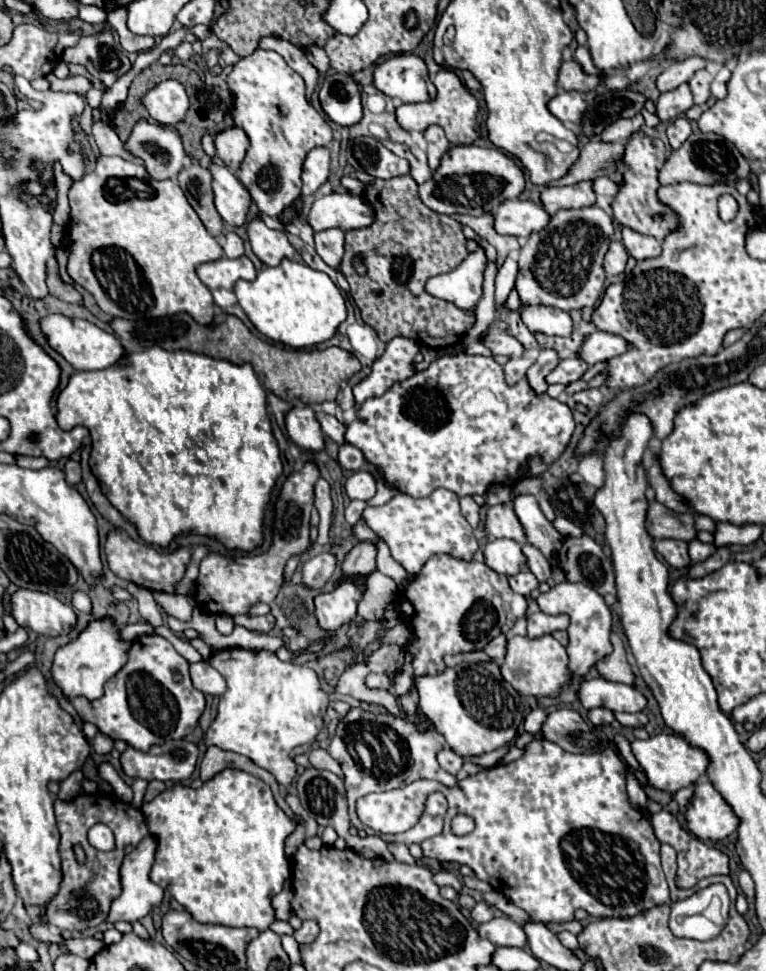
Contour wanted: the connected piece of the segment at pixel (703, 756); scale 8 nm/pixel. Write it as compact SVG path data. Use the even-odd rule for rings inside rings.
M656 734L648 740L634 740L632 742L632 752L636 756L636 760L642 764L650 784L654 788L660 788L664 792L676 794L680 788L692 786L698 782L700 776L706 774L708 770L708 754L702 748L692 748L690 742L678 734Z

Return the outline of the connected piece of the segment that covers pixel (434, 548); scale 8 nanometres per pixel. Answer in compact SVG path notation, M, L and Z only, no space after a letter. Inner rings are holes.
M438 488L426 498L412 498L400 492L384 506L366 506L362 520L368 520L370 528L377 527L378 535L390 542L392 558L410 574L418 574L424 562L434 554L450 554L452 558L470 562L478 550L478 540L472 536L472 528L460 512L458 496L446 488Z

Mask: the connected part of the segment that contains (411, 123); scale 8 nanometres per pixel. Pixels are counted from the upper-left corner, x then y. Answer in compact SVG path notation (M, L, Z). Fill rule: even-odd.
M442 68L436 78L434 84L438 88L438 96L430 102L422 102L422 104L402 104L400 108L396 108L396 120L398 124L406 130L406 132L424 132L428 126L438 124L444 128L446 138L450 140L450 144L460 146L460 144L472 144L478 134L476 134L476 114L478 114L478 100L474 98L474 94L462 84L462 80L454 74L454 70Z

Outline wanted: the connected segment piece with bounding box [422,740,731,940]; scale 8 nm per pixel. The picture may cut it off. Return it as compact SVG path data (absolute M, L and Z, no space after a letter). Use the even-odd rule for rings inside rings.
M534 740L526 746L520 760L468 776L454 788L440 784L438 790L448 798L446 824L442 834L424 840L424 856L470 866L476 872L476 878L492 884L496 892L504 894L538 922L574 920L574 912L578 908L586 910L590 916L630 918L666 902L672 910L672 932L678 938L716 938L724 930L729 917L731 900L726 886L712 884L685 900L670 900L668 884L660 866L660 842L650 826L650 814L646 810L632 808L624 782L626 764L620 760L618 752L610 748L600 754L570 754L554 742ZM456 814L472 816L476 830L466 836L452 834L450 820Z

